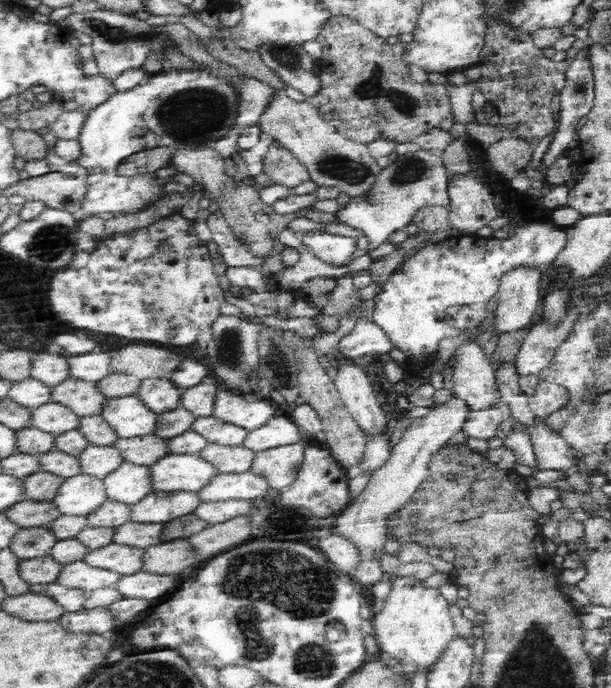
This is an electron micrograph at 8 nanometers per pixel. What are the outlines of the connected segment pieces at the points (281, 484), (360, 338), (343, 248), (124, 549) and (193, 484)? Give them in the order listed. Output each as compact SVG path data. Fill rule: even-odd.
M304 442L257 452L250 472L268 478L270 488L282 491L298 477L304 459Z
M364 317L350 334L340 340L338 350L345 358L354 360L375 353L388 354L394 346L372 318Z
M324 230L298 232L297 237L320 260L336 266L346 265L358 250L356 240L352 237L328 234Z
M108 544L91 550L84 561L95 567L110 569L121 575L130 575L144 570L145 548Z
M172 453L154 464L156 491L199 492L219 476L218 468L205 456L194 453Z

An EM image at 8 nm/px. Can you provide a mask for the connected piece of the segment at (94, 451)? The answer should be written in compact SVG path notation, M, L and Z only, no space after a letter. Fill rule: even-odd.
M90 445L80 454L82 473L101 479L110 476L125 464L122 451L112 446Z

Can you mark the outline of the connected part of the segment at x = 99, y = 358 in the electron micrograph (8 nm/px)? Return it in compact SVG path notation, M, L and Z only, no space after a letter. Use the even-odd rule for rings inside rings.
M108 352L68 356L71 377L78 380L99 382L113 374L111 356Z

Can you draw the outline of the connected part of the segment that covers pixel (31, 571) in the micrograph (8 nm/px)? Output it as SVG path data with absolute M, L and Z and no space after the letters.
M52 555L22 559L20 577L31 585L50 584L58 580L62 568L64 565L52 558Z

